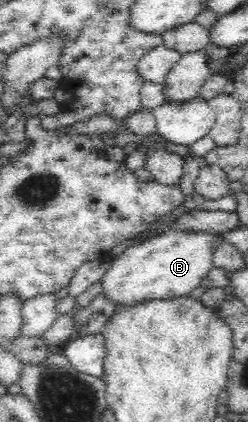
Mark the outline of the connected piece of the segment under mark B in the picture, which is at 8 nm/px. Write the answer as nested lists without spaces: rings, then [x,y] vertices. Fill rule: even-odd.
[[[164,230],[162,234],[155,235],[145,242],[127,247],[120,256],[114,257],[110,270],[101,279],[101,292],[117,307],[121,305],[135,306],[139,302],[162,300],[188,296],[197,288],[209,269],[213,267],[213,249],[216,241],[222,239],[221,235],[211,234],[209,231],[198,233],[192,230]]]

